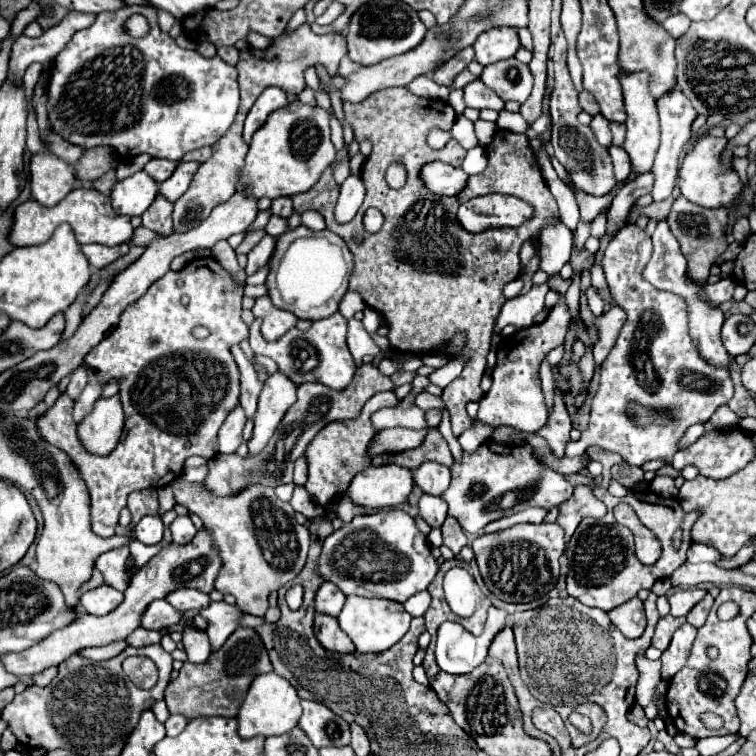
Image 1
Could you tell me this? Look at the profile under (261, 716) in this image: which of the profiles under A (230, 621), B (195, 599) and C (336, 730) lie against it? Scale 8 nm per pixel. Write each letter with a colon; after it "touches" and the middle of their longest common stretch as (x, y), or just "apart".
A: apart
B: apart
C: touches (301, 712)

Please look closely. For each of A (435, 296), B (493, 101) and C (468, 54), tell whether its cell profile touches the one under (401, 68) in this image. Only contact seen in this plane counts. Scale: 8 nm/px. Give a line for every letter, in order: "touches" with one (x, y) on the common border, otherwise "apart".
A: touches (373, 92)
B: apart
C: touches (435, 68)

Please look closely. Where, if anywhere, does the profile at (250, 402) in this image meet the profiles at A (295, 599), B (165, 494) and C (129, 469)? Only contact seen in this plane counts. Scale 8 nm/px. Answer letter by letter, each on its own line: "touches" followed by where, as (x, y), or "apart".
A: apart
B: apart
C: touches (238, 370)

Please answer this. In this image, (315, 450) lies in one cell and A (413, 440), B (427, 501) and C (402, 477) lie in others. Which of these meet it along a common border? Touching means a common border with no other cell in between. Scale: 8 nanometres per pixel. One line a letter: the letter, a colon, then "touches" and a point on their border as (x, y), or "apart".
A: touches (369, 445)
B: apart
C: touches (354, 476)

